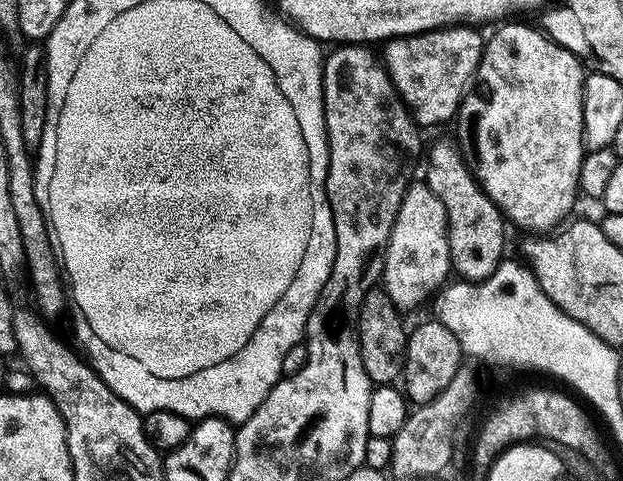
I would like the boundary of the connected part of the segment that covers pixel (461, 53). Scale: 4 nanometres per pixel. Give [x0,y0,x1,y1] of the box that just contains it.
[384,25,484,128]

